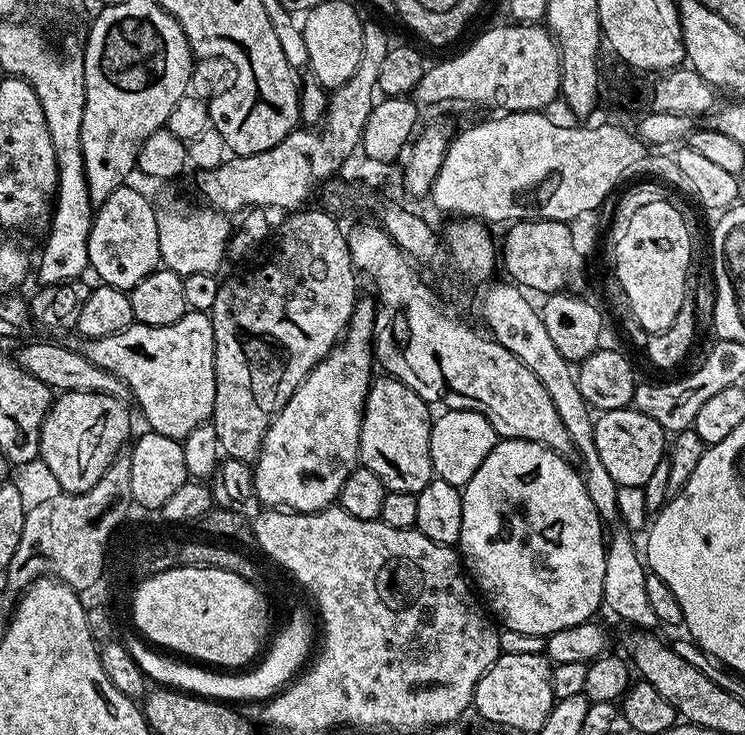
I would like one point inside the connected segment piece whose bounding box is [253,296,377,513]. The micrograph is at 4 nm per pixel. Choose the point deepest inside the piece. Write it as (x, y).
(312, 446)

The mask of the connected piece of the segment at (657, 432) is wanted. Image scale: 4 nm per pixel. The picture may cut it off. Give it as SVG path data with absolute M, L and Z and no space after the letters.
M636 407L601 412L595 417L594 444L606 471L621 488L643 488L658 462L666 456L666 431L658 422L640 413Z

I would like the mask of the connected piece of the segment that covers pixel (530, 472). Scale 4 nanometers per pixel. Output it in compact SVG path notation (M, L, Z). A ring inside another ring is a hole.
M501 439L494 446L494 450L490 450L486 462L482 462L482 466L478 466L478 474L474 474L474 478L470 478L470 482L462 489L464 498L462 502L462 534L458 545L462 563L470 573L479 595L483 597L486 604L486 599L488 599L487 607L490 609L491 615L497 621L504 620L505 626L508 627L507 631L518 636L534 634L547 638L558 630L589 623L595 617L592 615L598 610L601 611L602 608L603 575L606 567L606 532L602 530L604 528L600 516L596 513L595 506L587 493L583 475L579 471L575 472L568 463L569 461L565 457L538 442Z

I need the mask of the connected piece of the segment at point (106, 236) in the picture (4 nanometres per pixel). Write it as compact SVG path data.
M133 186L114 190L106 202L95 209L92 229L89 234L89 265L96 271L97 281L123 292L131 293L142 278L161 267L158 246L157 209Z

